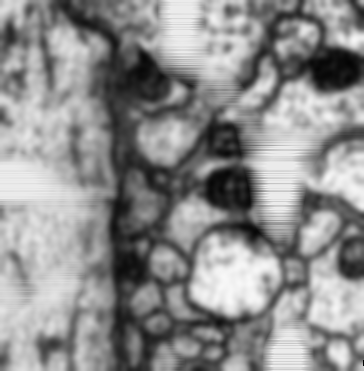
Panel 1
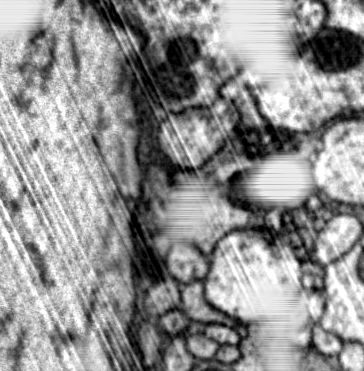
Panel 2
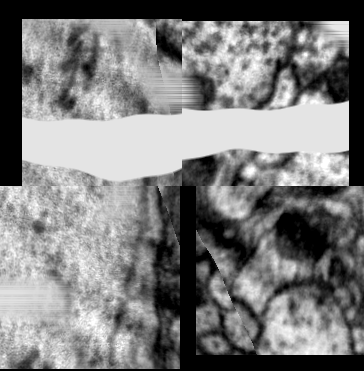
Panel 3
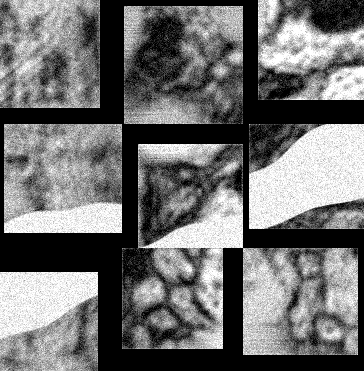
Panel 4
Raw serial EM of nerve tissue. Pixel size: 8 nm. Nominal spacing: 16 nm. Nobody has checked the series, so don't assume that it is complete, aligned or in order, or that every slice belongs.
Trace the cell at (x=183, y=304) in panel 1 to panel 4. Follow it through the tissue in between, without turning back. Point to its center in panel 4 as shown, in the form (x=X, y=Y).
(x=182, y=306)

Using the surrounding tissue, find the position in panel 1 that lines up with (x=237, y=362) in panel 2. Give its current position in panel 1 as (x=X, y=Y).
(x=223, y=360)

